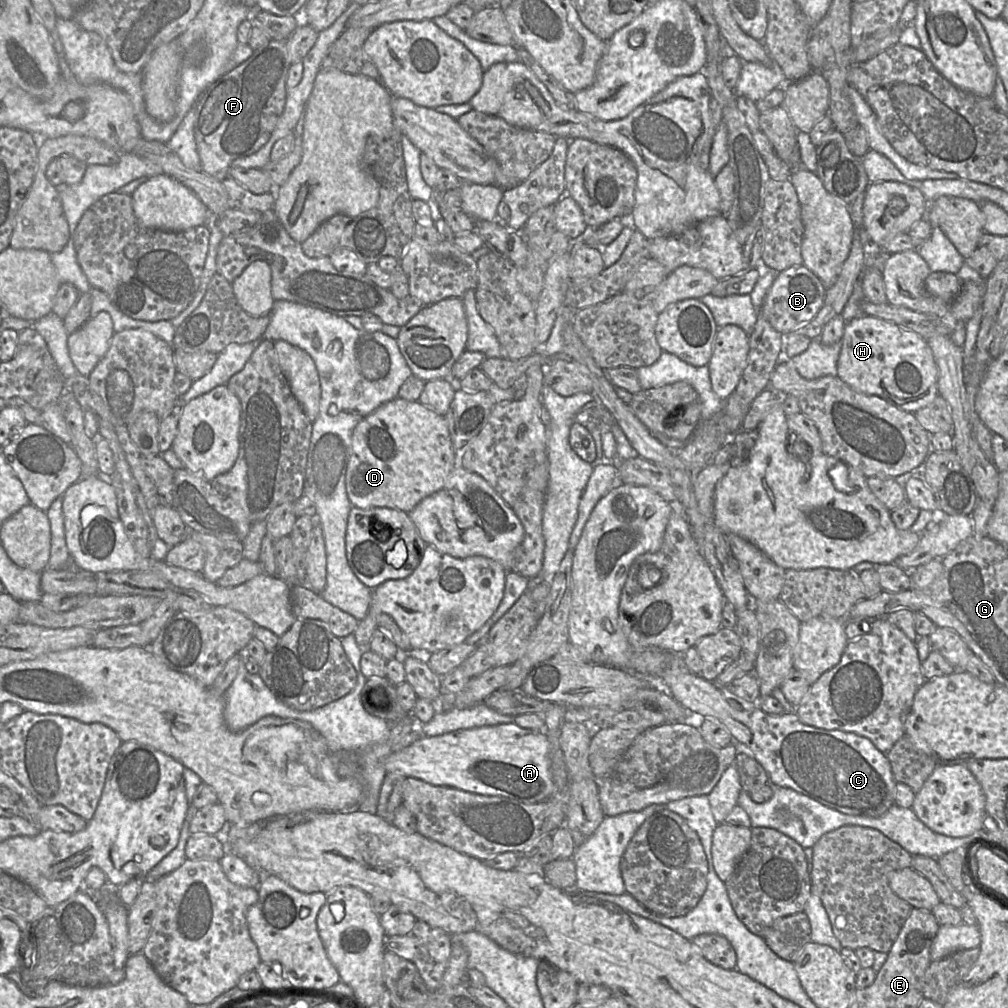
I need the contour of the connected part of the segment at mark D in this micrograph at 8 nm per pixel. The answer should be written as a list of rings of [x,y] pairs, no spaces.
[[[397,397],[363,418],[355,427],[346,472],[347,495],[354,507],[385,507],[410,513],[423,499],[444,487],[457,465],[458,454],[451,441],[446,417],[419,401]]]

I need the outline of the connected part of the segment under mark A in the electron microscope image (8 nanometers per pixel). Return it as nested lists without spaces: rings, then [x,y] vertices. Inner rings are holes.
[[[513,722],[461,729],[432,737],[421,736],[411,745],[388,755],[383,760],[383,767],[386,772],[418,778],[432,785],[453,787],[487,796],[503,796],[524,803],[541,802],[554,793],[547,735],[543,731],[521,728]]]

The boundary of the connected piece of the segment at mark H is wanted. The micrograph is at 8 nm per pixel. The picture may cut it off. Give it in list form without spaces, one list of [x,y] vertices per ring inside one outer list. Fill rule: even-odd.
[[[870,315],[847,320],[841,337],[837,376],[864,394],[876,395],[897,408],[915,413],[938,396],[938,369],[925,338]]]

